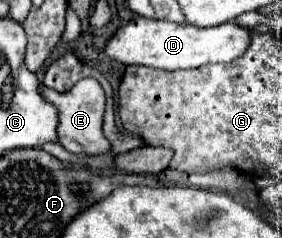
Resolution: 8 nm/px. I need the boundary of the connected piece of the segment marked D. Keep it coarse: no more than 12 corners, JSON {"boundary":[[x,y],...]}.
{"boundary":[[136,18],[106,54],[160,70],[232,62],[250,46],[234,22],[214,28]]}

